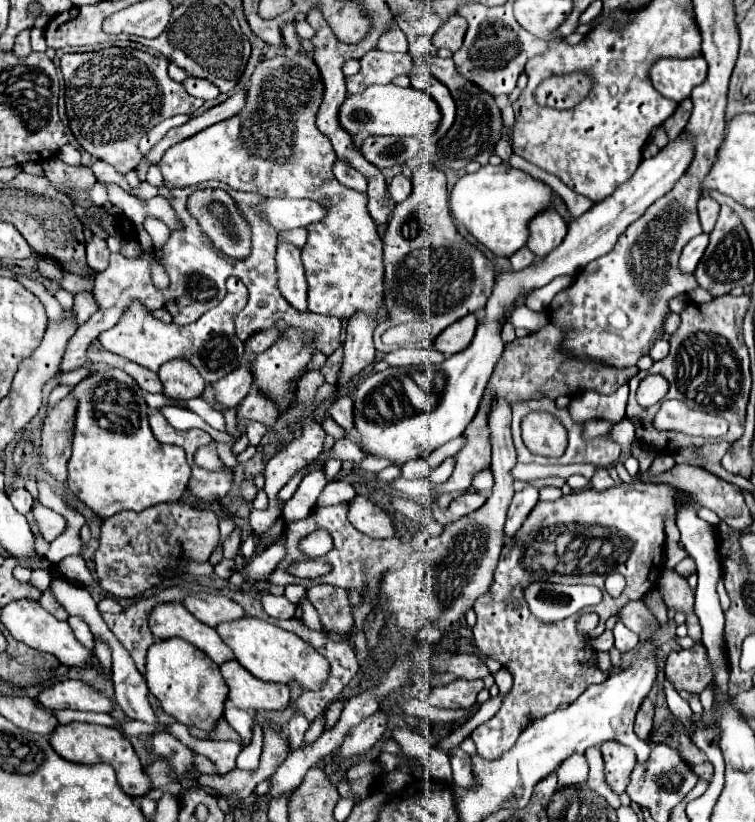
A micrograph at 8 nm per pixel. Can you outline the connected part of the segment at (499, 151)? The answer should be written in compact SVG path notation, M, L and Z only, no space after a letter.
M504 129L504 133L502 133L502 139L496 143L496 155L500 155L500 157L502 157L502 163L510 167L512 147L510 147L510 145L508 145L508 141L506 141L506 129Z

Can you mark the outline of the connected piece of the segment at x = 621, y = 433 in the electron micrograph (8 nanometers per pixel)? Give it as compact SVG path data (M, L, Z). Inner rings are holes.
M622 419L618 425L614 425L614 429L610 431L610 435L624 447L628 449L634 441L634 425L628 419Z

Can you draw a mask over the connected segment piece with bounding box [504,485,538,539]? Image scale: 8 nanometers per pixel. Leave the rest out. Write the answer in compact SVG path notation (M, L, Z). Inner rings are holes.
M528 485L522 491L514 493L514 499L508 507L508 519L506 519L506 539L514 537L514 533L520 529L522 521L526 519L526 515L532 511L532 507L538 503L538 489Z

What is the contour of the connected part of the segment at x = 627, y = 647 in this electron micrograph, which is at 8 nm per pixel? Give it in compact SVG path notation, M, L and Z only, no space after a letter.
M622 621L616 623L616 627L614 627L612 633L614 633L614 639L616 639L616 645L614 645L614 647L616 647L618 651L622 651L622 653L636 649L638 643L640 643L640 637L636 637Z

